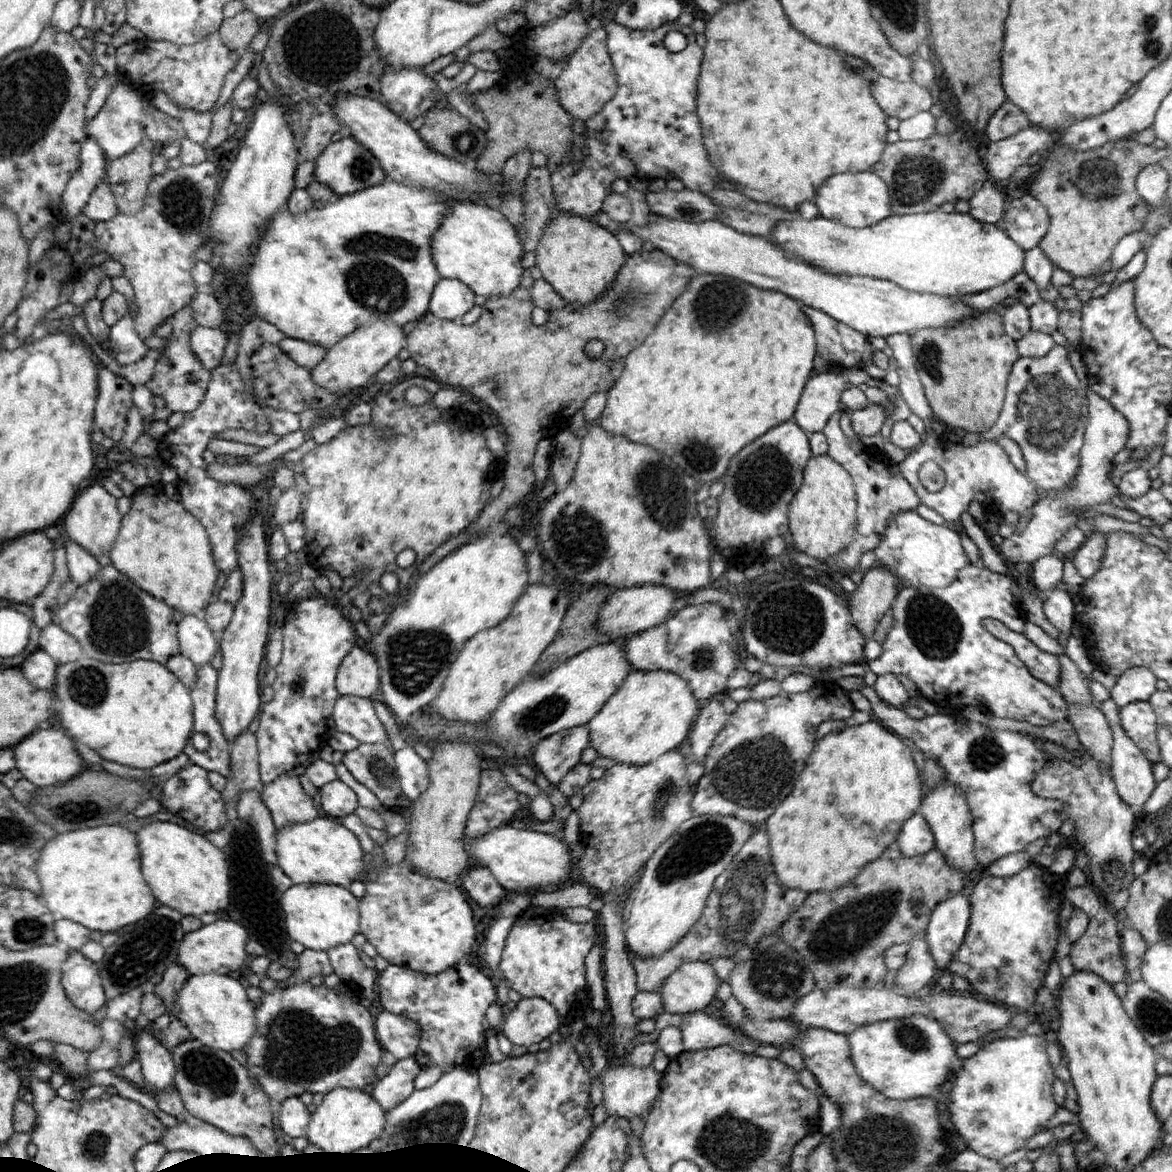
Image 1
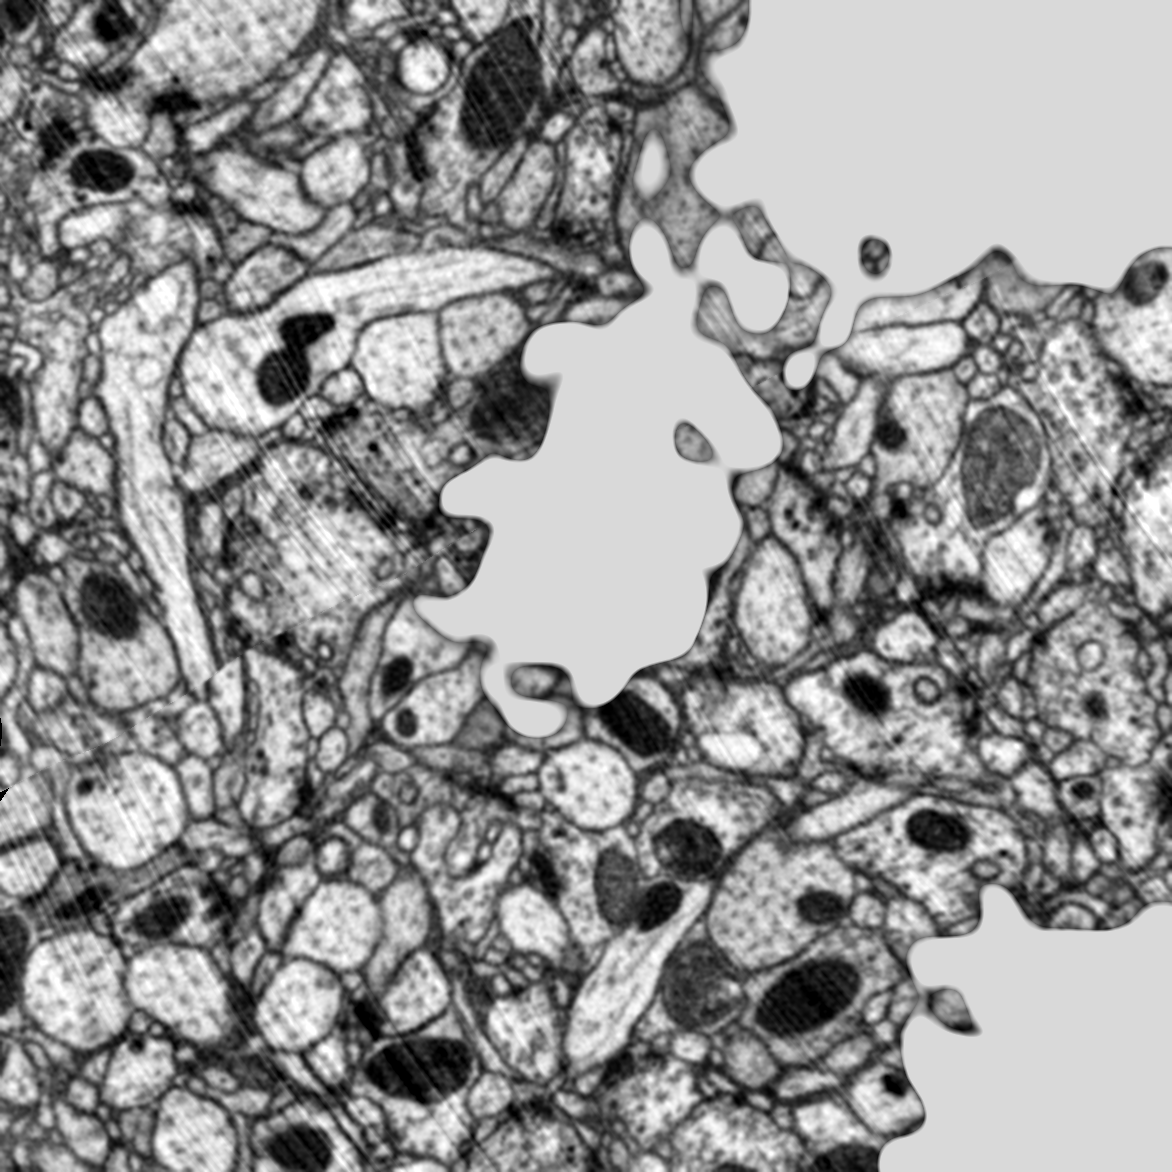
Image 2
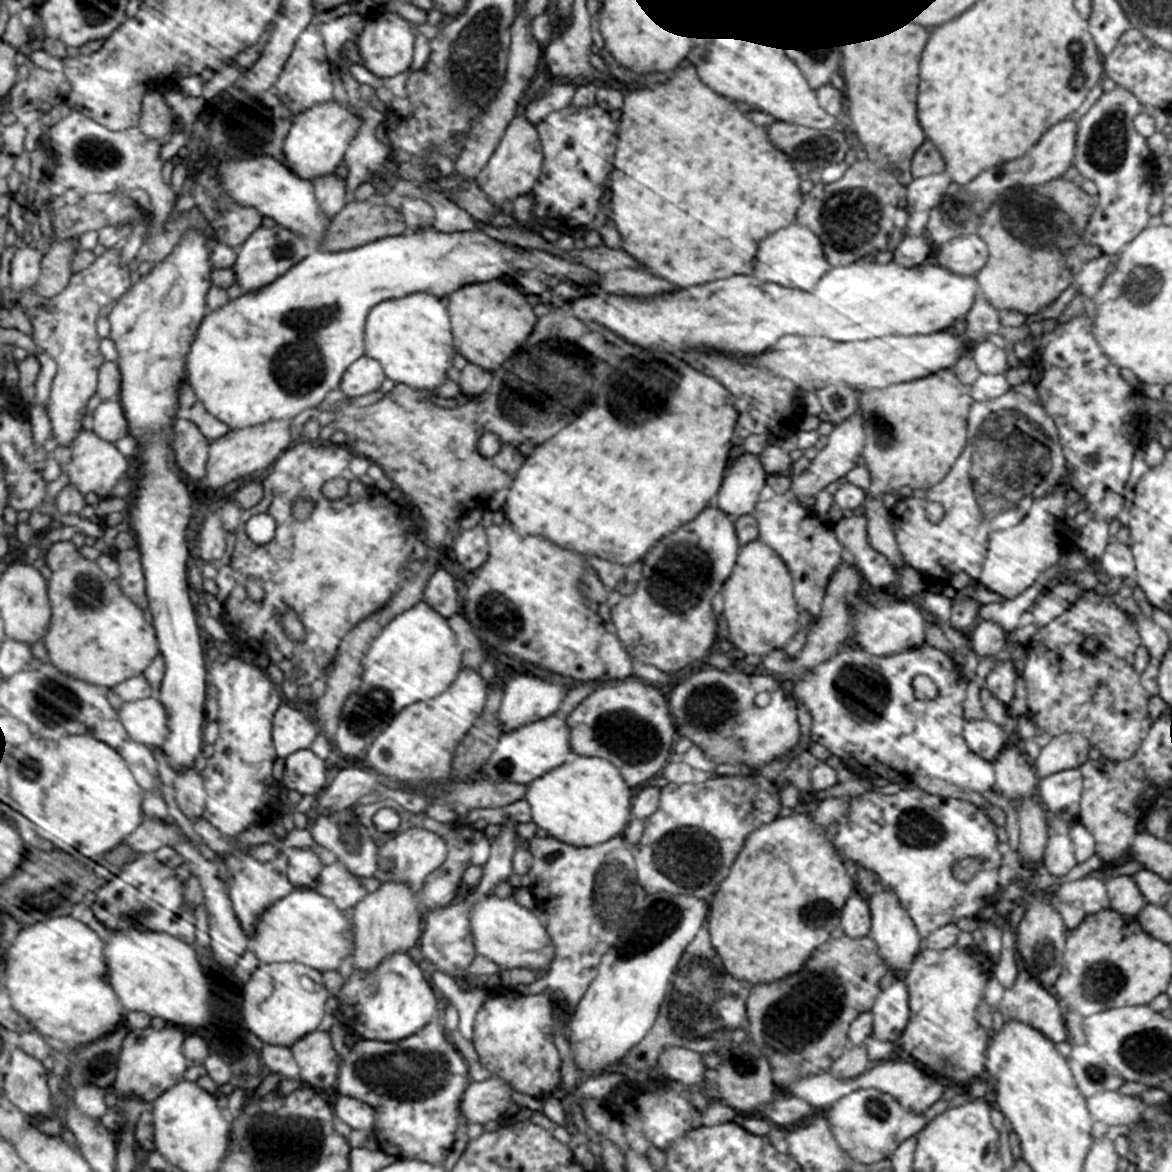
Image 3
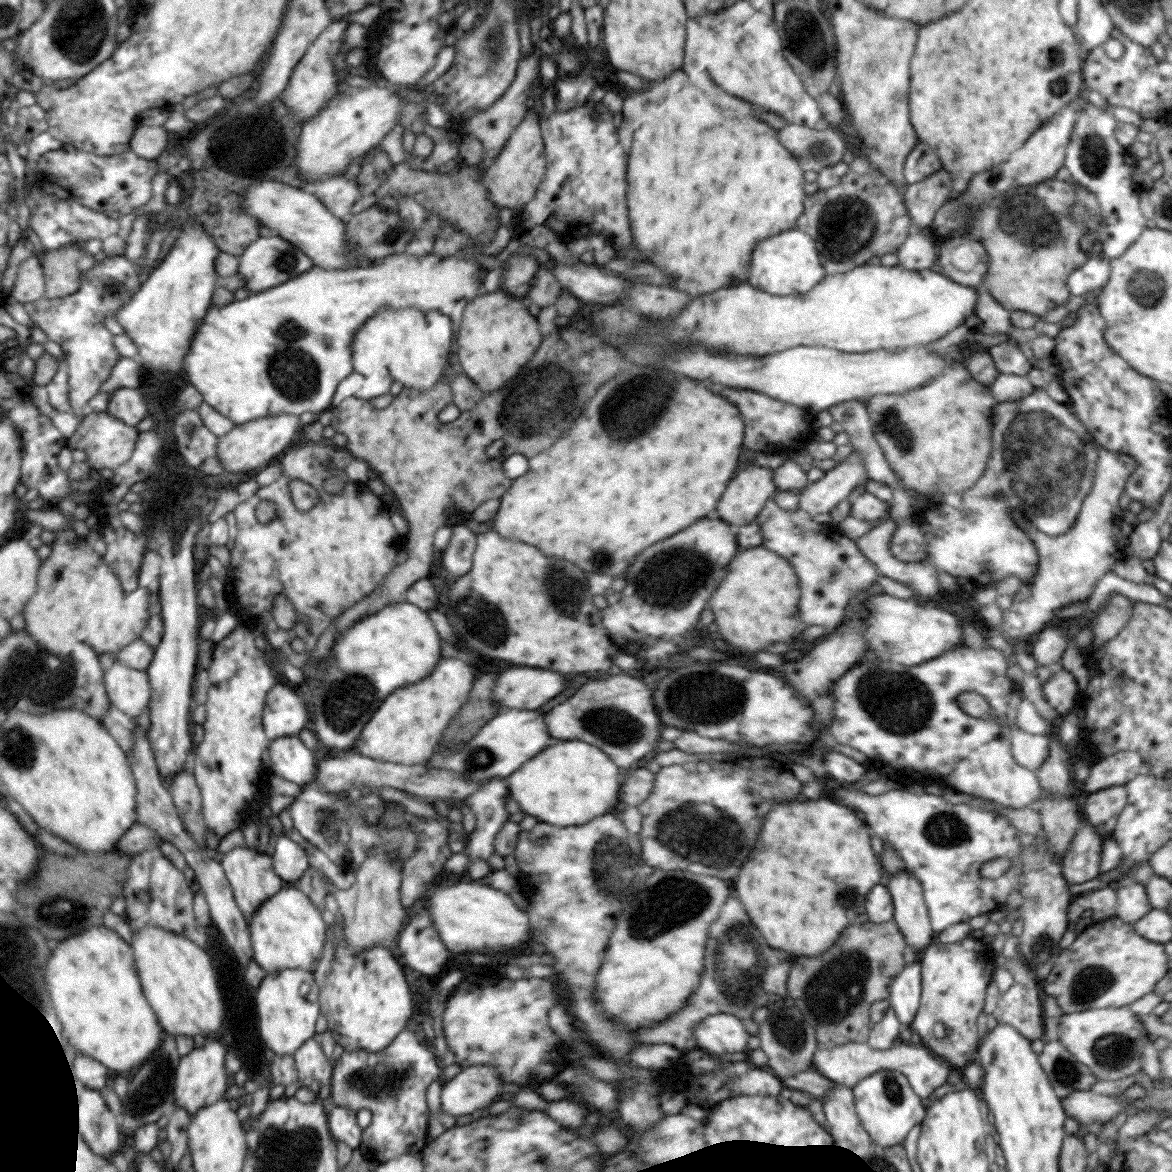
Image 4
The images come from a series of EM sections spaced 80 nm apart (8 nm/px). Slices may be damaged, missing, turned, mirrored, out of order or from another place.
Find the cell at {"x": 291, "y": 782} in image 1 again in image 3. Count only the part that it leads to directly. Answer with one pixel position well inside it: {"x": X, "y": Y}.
{"x": 255, "y": 886}

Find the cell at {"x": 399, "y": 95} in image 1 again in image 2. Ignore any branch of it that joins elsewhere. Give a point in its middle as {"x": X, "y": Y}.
{"x": 340, "y": 220}

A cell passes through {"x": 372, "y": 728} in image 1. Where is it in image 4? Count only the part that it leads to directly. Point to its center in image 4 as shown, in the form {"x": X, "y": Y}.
{"x": 291, "y": 759}

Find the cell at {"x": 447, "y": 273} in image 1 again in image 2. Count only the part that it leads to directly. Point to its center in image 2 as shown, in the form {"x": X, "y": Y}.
{"x": 397, "y": 355}

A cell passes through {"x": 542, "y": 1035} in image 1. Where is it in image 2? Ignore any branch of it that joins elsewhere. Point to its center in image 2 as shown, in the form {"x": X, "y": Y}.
{"x": 493, "y": 1094}

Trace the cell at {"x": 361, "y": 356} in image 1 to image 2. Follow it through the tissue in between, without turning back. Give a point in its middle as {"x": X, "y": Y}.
{"x": 218, "y": 455}

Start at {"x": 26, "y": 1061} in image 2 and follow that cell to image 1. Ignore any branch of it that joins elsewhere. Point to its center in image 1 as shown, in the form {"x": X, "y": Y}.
{"x": 82, "y": 981}

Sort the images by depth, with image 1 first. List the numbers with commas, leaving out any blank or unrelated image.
1, 4, 3, 2

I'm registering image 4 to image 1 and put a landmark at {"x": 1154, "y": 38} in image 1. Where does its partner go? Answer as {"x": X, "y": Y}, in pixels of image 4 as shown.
{"x": 1055, "y": 73}

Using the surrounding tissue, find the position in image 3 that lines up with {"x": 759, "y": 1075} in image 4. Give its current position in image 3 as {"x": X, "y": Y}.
{"x": 704, "y": 1104}

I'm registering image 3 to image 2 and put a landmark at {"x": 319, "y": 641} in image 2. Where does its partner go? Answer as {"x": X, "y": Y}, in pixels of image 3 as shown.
{"x": 297, "y": 659}

